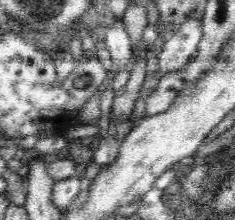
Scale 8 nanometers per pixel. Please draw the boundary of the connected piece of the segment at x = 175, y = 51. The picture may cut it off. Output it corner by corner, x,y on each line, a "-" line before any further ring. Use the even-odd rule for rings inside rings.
197,19
186,20
176,33
169,35
169,39
157,54
159,79
167,73
179,71
187,66
197,54
201,36
202,20

